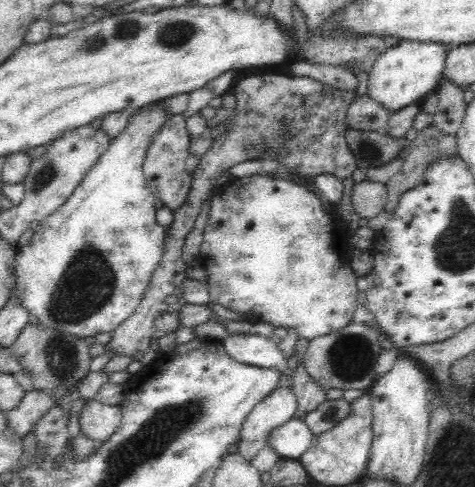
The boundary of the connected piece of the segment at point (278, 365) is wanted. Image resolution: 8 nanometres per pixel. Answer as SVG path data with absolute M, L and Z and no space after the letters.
M232 333L224 341L226 354L236 362L260 368L275 368L291 374L284 352L268 337L260 334Z

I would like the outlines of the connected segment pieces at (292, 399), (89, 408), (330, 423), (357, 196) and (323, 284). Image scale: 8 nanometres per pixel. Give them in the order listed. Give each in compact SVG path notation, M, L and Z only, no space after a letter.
M276 387L246 416L239 434L240 456L252 460L264 448L266 437L297 414L298 397L291 387Z
M96 400L85 403L78 414L81 433L97 445L106 442L118 430L121 420L121 405L102 404Z
M343 398L322 402L316 410L305 414L302 419L313 436L318 436L337 425L348 414L350 403Z
M364 180L353 184L350 201L358 217L369 220L384 211L388 202L388 192L384 184Z
M265 174L234 177L224 192L212 195L198 263L210 275L207 284L212 302L226 305L226 307L242 313L247 320L268 322L281 331L294 328L298 333L298 339L306 339L306 341L310 342L314 338L318 338L318 336L334 333L349 325L353 321L355 308L359 305L356 301L359 292L356 288L356 279L358 277L351 268L349 246L345 242L345 238L337 212L331 212L330 209L324 212L321 208L321 202L313 192L306 189L306 184L296 184L296 180L289 180L288 177L276 178Z

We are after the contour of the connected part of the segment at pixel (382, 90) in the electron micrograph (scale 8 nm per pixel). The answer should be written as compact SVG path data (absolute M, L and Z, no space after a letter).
M399 39L396 45L383 52L369 74L367 94L382 103L389 111L400 110L405 106L422 103L431 93L436 92L445 80L444 70L449 46L439 42L420 42Z

